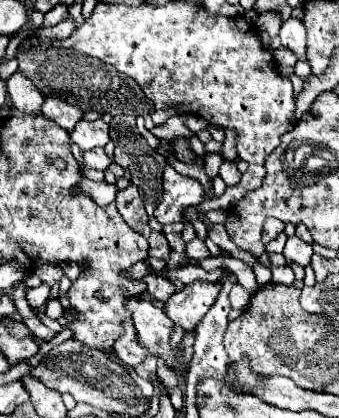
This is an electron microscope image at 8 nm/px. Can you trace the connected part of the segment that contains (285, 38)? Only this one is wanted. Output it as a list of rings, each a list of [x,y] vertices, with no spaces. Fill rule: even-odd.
[[[290,17],[280,29],[280,41],[286,49],[294,51],[300,61],[306,61],[306,29],[300,19]]]

